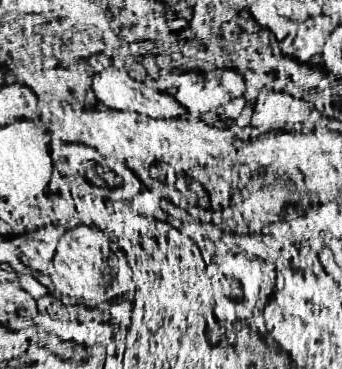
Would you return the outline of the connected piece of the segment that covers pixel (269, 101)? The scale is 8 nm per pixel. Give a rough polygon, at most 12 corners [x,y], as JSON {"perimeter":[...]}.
{"perimeter":[[261,88],[253,124],[307,124],[309,106]]}

